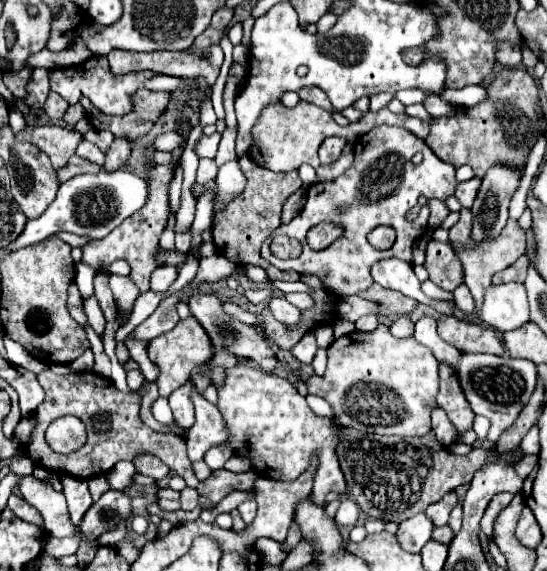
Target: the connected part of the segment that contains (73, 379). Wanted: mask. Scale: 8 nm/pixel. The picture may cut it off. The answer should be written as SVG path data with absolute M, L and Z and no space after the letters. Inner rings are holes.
M49 368L39 374L39 384L43 386L47 398L37 408L37 414L35 414L37 428L31 436L31 444L25 448L29 458L35 462L35 466L43 466L47 470L61 472L61 474L67 472L77 478L89 478L89 476L109 472L119 460L133 460L141 454L153 454L159 460L163 460L175 474L179 474L187 482L187 486L195 488L201 496L205 496L213 504L217 504L219 500L223 500L227 494L231 494L235 490L251 490L253 488L253 480L257 478L257 472L253 472L253 470L235 474L235 472L223 468L215 470L203 482L197 480L197 476L193 474L193 468L189 466L191 462L187 458L185 440L177 434L163 434L163 432L157 434L155 430L151 430L149 426L145 426L141 422L141 418L139 418L141 392L123 394L115 388L115 384L109 378L103 378L95 372L79 372L79 374L71 372L67 376L57 376ZM67 414L73 414L83 420L83 424L87 426L87 442L77 452L57 454L45 442L45 430L55 418L61 418Z

